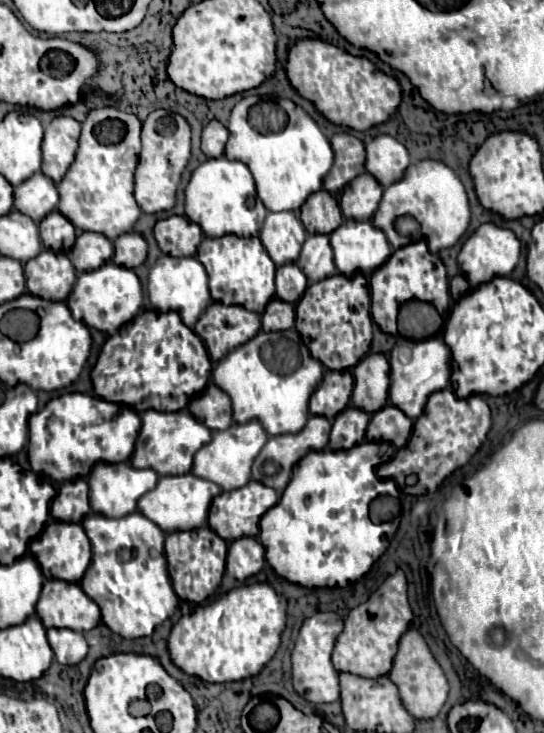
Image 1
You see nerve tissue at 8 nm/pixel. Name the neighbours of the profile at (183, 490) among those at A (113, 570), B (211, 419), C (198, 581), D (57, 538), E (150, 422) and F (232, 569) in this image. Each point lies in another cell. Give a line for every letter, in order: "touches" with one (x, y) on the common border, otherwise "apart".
A: touches (151, 521)
B: apart
C: touches (187, 530)
D: apart
E: touches (175, 475)
F: apart

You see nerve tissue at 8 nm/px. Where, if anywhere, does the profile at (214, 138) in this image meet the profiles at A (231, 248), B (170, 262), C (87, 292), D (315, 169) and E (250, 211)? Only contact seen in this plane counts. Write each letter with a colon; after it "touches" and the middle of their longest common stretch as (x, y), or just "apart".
A: apart
B: apart
C: apart
D: touches (227, 139)
E: touches (215, 157)

